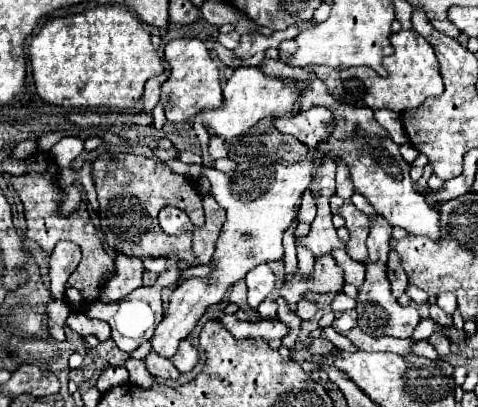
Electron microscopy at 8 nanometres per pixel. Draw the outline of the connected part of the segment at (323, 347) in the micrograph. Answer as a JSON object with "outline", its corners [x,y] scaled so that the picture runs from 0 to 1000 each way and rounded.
{"outline":[[[659,833],[646,853],[642,853],[642,862],[651,867],[651,872],[680,872],[680,867],[692,867],[692,862],[701,862],[701,853],[697,853],[697,843],[688,843],[684,833]]]}

